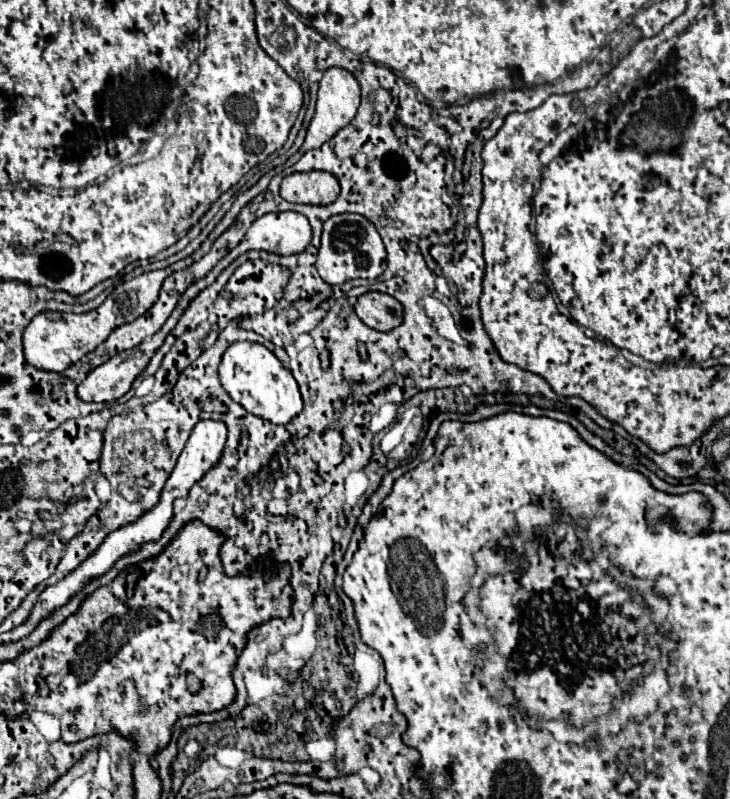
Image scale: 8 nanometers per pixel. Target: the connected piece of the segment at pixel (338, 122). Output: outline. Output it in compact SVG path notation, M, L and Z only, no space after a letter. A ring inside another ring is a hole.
M330 68L330 70L326 70L324 76L322 76L322 80L320 80L320 88L318 88L316 112L314 112L314 118L312 118L312 122L308 126L306 140L304 140L302 148L298 150L298 158L304 152L322 146L338 130L342 130L344 126L348 126L350 120L354 118L356 110L358 110L358 104L360 104L360 84L358 84L358 80L348 70L342 70L342 68Z

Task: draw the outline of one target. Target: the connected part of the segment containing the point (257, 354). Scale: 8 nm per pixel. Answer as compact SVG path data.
M236 342L232 344L220 362L220 384L228 396L244 406L250 414L270 420L272 424L288 424L302 412L302 396L292 374L280 364L280 360L262 344Z

